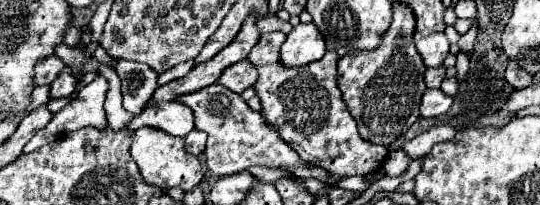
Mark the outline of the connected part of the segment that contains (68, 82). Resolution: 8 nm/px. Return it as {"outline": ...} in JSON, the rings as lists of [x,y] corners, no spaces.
{"outline":[[[65,68],[61,72],[63,78],[57,78],[55,84],[51,84],[51,98],[61,98],[61,96],[71,96],[75,92],[75,78],[71,76],[71,70]]]}

